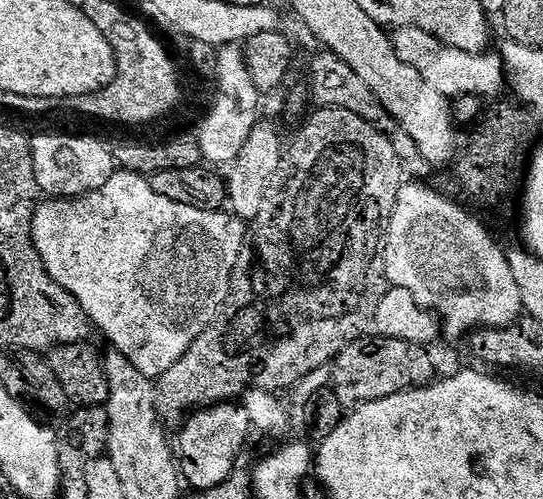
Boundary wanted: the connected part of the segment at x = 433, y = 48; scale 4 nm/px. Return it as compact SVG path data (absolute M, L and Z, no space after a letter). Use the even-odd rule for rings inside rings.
M397 26L392 29L391 39L395 54L402 62L407 62L411 70L417 71L439 94L456 98L459 96L497 96L507 88L505 63L496 51L468 52L447 46L437 36L427 34L427 30L412 26Z

